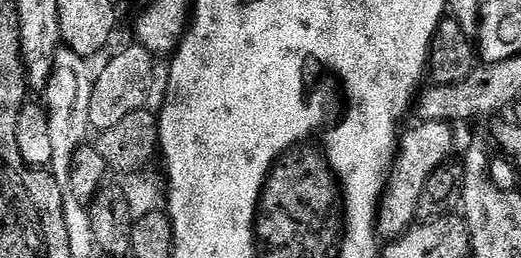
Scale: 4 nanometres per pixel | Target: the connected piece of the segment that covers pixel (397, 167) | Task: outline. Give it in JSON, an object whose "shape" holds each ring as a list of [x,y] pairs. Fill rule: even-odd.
{"shape":[[[418,122],[416,126],[414,131],[409,131],[406,135],[404,132],[400,138],[397,158],[379,204],[379,215],[383,223],[385,219],[385,231],[389,237],[404,232],[417,219],[417,207],[424,187],[453,151],[454,128],[449,123]]]}

